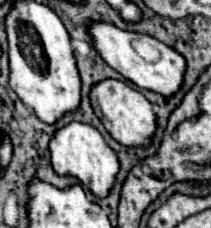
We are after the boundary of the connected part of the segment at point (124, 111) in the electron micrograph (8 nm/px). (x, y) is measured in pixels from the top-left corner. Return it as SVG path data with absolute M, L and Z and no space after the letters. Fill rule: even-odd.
M103 79L91 87L89 103L97 119L107 129L107 133L121 145L137 147L137 145L147 145L151 141L151 135L155 131L155 113L151 111L151 103L131 85L119 79Z

